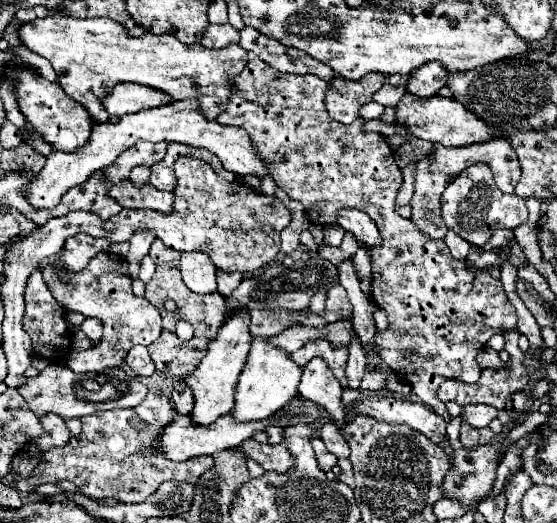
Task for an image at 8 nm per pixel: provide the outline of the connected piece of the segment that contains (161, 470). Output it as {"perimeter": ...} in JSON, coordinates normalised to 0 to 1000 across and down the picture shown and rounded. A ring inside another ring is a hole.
{"perimeter":[[[266,748],[262,763],[241,782],[176,786],[162,797],[147,797],[147,832],[126,839],[118,855],[93,855],[72,866],[72,881],[57,897],[50,916],[29,916],[36,939],[61,939],[72,924],[129,920],[151,946],[165,954],[212,954],[215,962],[259,962],[280,931],[294,920],[352,924],[359,904],[381,889],[381,874],[363,870],[327,885],[305,881],[284,862],[262,870],[266,859],[287,851],[287,832],[302,809],[320,797],[309,767],[287,748]]]}

